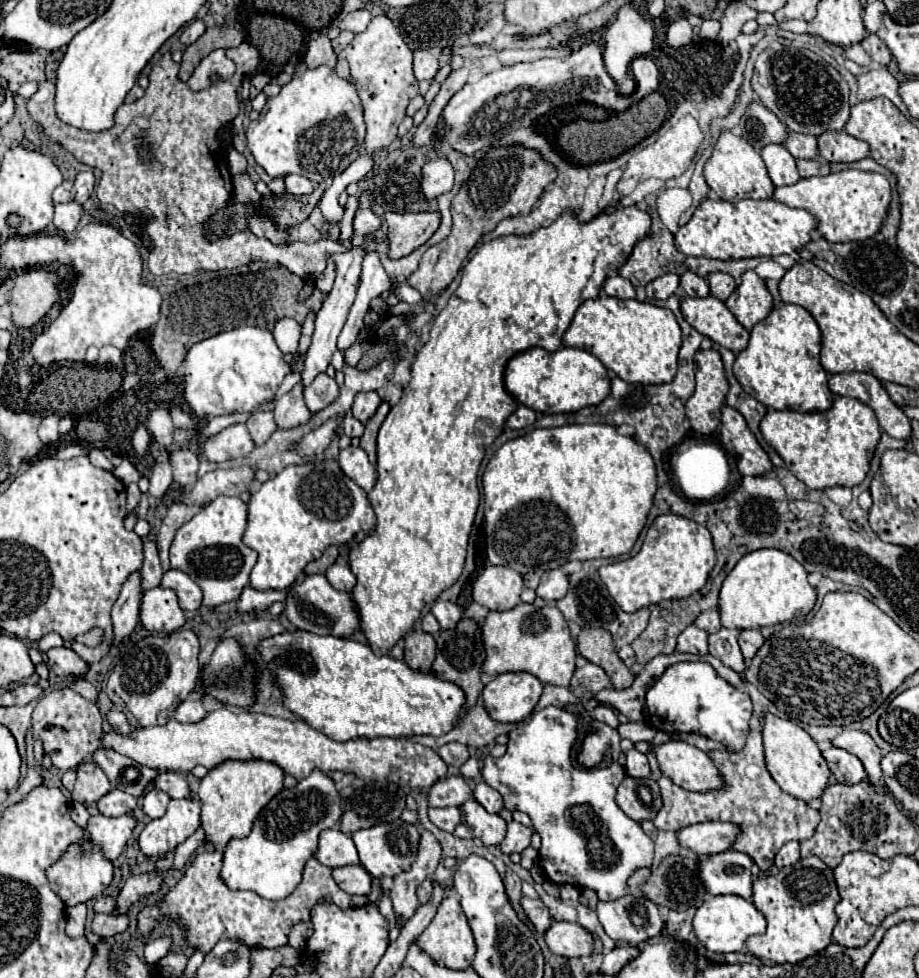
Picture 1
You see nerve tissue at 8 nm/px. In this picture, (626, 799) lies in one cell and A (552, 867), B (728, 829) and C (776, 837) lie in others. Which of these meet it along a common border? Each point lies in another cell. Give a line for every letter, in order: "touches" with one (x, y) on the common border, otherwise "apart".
A: touches (619, 806)
B: apart
C: touches (660, 797)

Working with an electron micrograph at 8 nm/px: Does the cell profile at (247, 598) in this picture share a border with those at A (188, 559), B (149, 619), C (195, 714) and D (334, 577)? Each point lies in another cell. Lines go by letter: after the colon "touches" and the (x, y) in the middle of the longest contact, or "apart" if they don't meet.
A: touches (241, 591)
B: apart
C: apart
D: apart

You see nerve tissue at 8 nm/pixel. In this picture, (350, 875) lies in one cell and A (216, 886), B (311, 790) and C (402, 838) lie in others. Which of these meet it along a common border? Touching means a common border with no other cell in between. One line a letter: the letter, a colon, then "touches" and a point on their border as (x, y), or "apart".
A: touches (337, 884)
B: apart
C: touches (365, 868)

